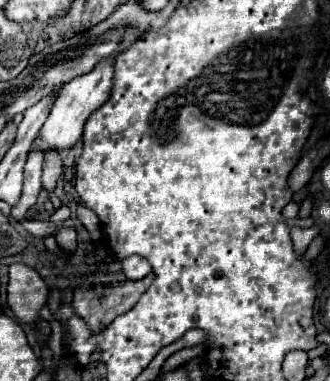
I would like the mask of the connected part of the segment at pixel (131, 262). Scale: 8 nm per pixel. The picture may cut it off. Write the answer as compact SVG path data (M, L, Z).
M130 255L128 259L124 259L122 261L122 269L124 269L128 279L144 279L146 275L152 273L150 263L140 255Z

